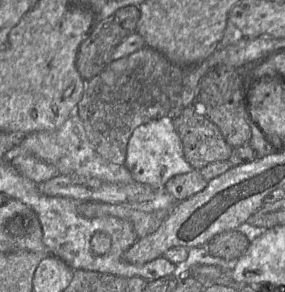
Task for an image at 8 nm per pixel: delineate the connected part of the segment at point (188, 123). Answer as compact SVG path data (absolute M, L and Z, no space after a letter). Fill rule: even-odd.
M196 102L183 109L173 124L182 142L184 158L194 170L229 159L233 147Z

